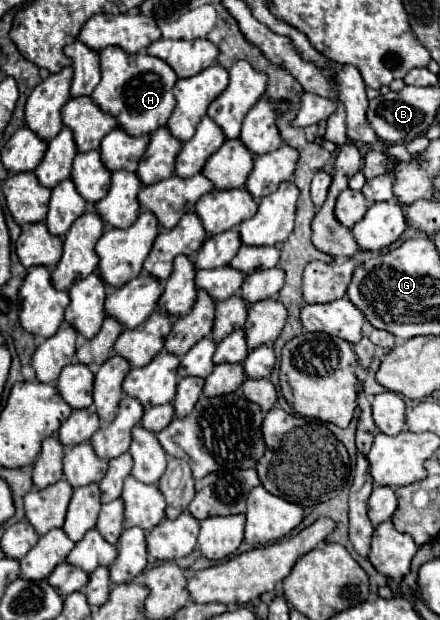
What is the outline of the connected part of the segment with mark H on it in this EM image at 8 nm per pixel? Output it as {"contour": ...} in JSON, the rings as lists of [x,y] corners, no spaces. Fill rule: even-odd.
{"contour":[[[111,45],[101,53],[101,83],[91,93],[93,101],[101,105],[101,109],[109,109],[121,129],[131,135],[149,135],[159,127],[167,125],[169,115],[175,109],[173,85],[177,81],[175,71],[159,57],[153,57],[145,51],[135,55],[125,53],[121,47]]]}

